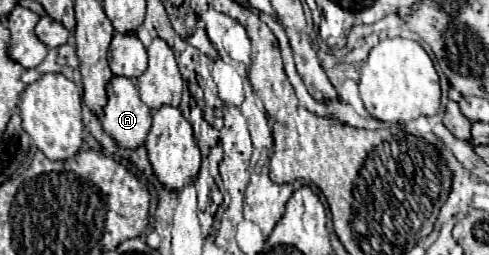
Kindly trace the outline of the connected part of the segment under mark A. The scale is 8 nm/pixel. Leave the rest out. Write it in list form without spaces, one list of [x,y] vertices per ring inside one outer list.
[[[112,76],[108,84],[108,104],[104,106],[104,132],[120,146],[136,150],[144,146],[152,126],[150,108],[142,104],[136,84],[130,78]]]

